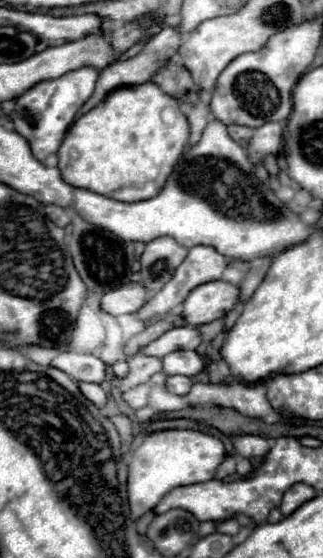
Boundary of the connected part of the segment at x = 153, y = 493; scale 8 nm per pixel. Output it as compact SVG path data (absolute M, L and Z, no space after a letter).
M168 429L146 435L142 445L132 453L128 465L128 501L132 509L132 519L138 521L144 513L152 511L162 501L162 497L178 485L210 481L224 457L226 449L222 441L200 431Z

